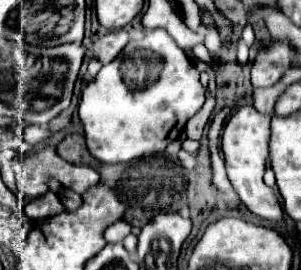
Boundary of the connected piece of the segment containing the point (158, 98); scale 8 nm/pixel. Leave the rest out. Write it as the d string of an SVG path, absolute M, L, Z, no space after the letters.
M163 37L163 39L167 39L167 45L161 47L161 43L159 43L159 45L155 45L155 49L151 49L151 51L155 51L157 55L163 57L163 67L161 67L159 79L157 79L153 85L147 85L147 87L143 87L143 89L129 89L129 87L123 83L121 73L119 73L123 59L115 59L115 61L111 61L109 65L103 65L101 71L97 73L97 77L83 89L83 93L81 93L83 99L79 101L77 111L79 111L79 119L81 119L83 127L85 127L85 143L87 143L87 149L89 149L89 153L91 153L95 159L99 159L99 161L103 161L103 163L117 163L117 161L131 161L131 159L139 159L139 157L145 157L145 155L159 153L159 151L163 151L163 145L167 145L169 139L171 139L171 135L173 135L173 119L191 119L191 117L201 109L201 105L203 105L203 101L205 101L205 93L203 93L203 85L199 83L199 71L197 71L195 65L187 59L187 55L173 43L171 37Z

